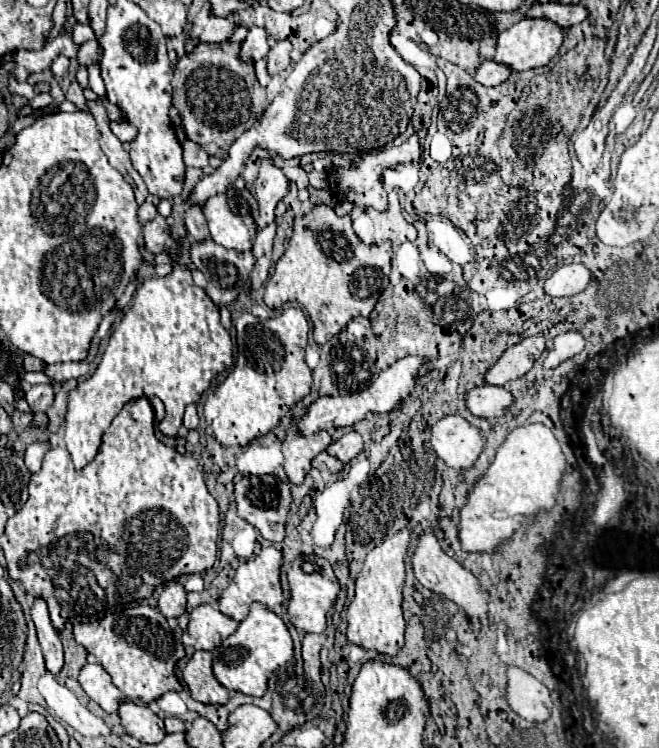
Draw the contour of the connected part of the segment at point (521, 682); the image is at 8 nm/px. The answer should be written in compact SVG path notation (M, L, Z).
M509 666L507 668L509 688L507 688L507 702L509 706L529 722L547 722L551 718L551 694L549 688L527 674L521 668Z

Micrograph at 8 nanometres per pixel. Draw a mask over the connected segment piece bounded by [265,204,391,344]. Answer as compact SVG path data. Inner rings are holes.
M319 204L307 216L297 218L285 254L275 266L275 274L265 284L265 304L273 310L285 302L299 302L313 322L317 344L329 342L355 316L369 316L381 292L389 284L391 244L363 244L351 228L349 216L337 216L333 208ZM331 304L349 304L351 316L331 316Z

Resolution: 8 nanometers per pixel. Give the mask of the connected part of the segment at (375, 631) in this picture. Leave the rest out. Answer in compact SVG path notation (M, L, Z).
M403 528L395 534L387 534L385 540L367 554L365 564L355 582L357 586L355 598L347 608L349 642L369 650L377 650L379 654L387 654L387 656L395 656L403 648L405 618L401 610L401 602L403 602L401 592L405 584L405 558L407 558L409 544L411 544L411 530Z

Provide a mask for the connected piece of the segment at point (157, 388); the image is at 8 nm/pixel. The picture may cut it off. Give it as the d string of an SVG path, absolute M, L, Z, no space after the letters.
M169 252L169 256L173 270L137 288L131 308L113 330L97 370L67 396L65 444L77 470L97 456L101 436L127 402L141 396L159 396L167 410L159 430L165 436L177 436L185 406L197 404L213 378L233 364L231 336L219 322L219 308L193 282L191 270L177 264L177 254Z

